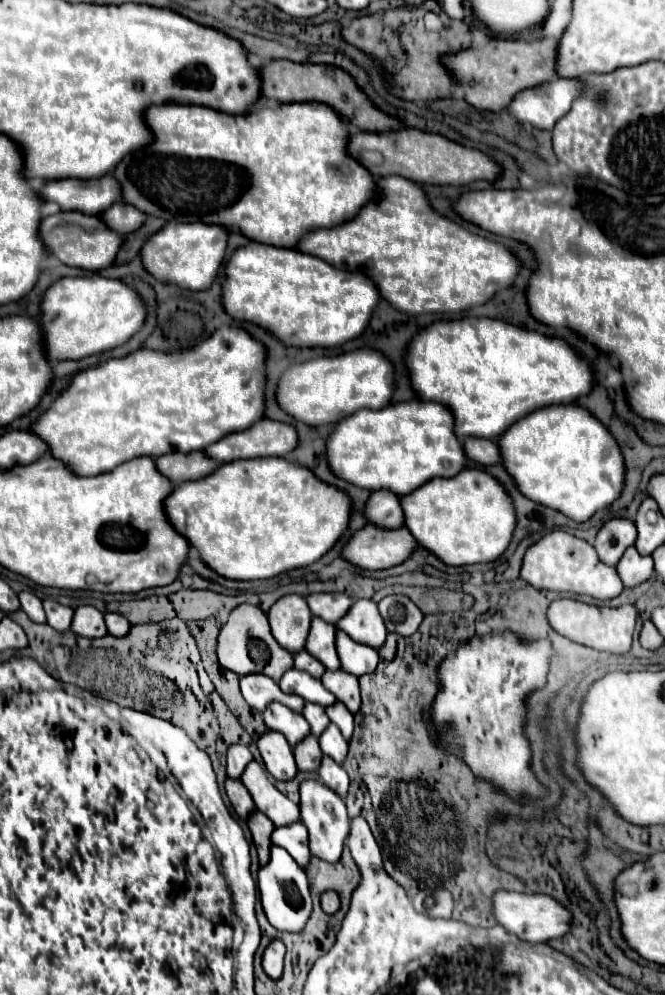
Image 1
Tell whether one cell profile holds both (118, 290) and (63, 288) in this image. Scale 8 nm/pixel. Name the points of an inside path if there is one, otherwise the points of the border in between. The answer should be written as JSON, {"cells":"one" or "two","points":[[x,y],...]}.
{"cells":"one","points":[[90,290]]}

